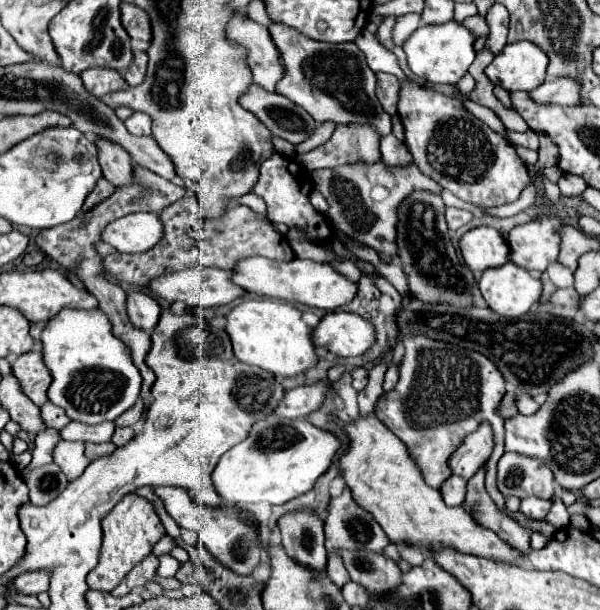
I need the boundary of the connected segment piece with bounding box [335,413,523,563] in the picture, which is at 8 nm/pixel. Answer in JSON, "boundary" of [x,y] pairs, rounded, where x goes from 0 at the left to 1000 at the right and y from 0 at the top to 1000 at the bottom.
{"boundary":[[[625,677],[598,680],[588,690],[558,687],[582,716],[582,733],[565,749],[565,775],[598,831],[615,838],[638,864],[652,890],[695,890],[715,900],[755,897],[768,907],[785,907],[825,920],[862,923],[872,910],[838,890],[822,870],[802,864],[785,851],[772,831],[745,831],[735,808],[712,798],[692,752],[682,746],[672,723],[665,723]]]}

